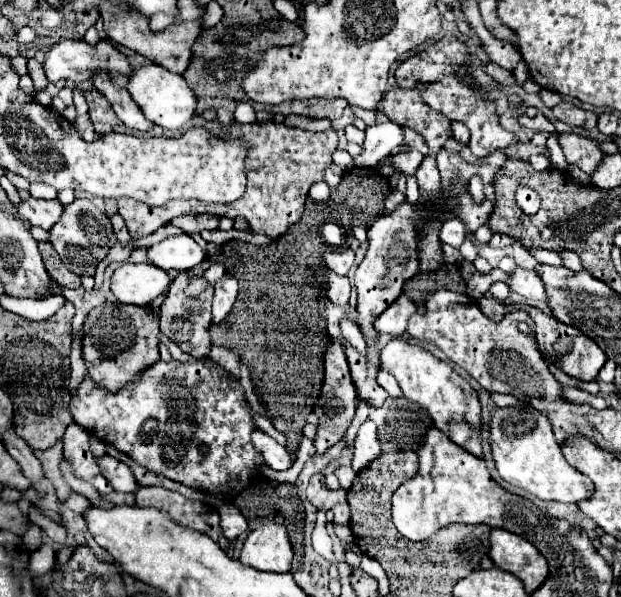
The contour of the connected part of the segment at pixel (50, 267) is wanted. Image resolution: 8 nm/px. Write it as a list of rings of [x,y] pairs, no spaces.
[[[43,241],[39,243],[39,251],[41,251],[41,257],[45,261],[45,269],[47,273],[53,277],[55,283],[59,285],[81,285],[81,277],[77,277],[75,273],[71,273],[59,259],[57,251],[53,249],[53,245],[49,241]]]

